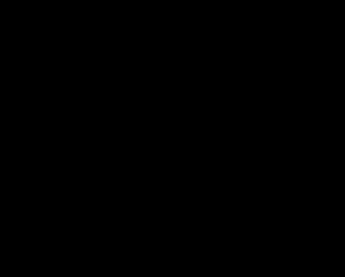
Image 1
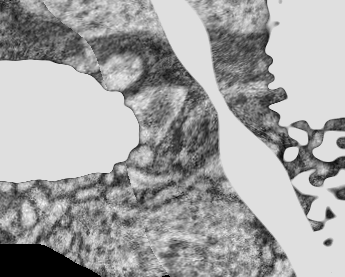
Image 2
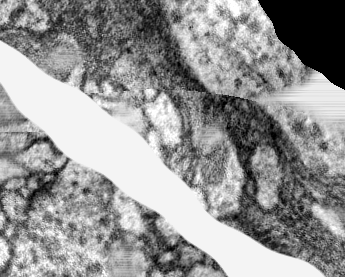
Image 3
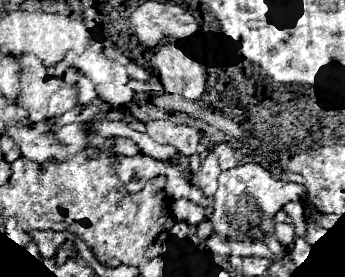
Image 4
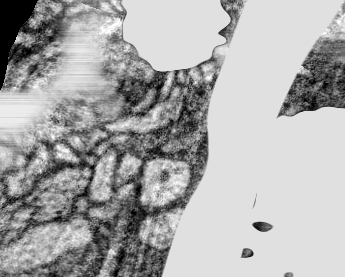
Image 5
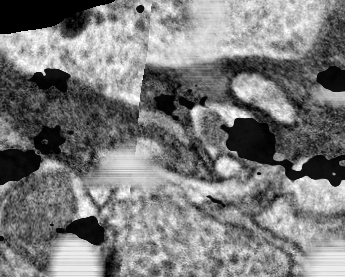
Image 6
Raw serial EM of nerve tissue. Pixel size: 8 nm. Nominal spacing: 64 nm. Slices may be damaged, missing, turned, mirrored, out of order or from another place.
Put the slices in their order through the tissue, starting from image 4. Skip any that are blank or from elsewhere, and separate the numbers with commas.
4, 5, 2, 6, 3

